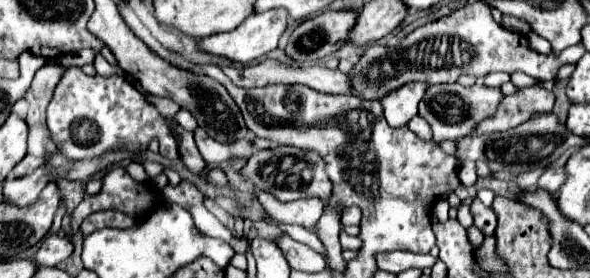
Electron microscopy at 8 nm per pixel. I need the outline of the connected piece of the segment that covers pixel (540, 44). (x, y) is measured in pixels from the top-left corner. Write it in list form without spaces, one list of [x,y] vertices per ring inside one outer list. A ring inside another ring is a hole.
[[[530,31],[528,33],[528,39],[532,41],[532,49],[536,49],[538,53],[544,53],[544,55],[548,55],[551,53],[551,45],[546,39],[542,39],[540,35],[536,35],[534,31]]]

